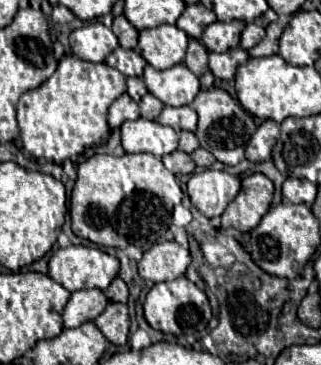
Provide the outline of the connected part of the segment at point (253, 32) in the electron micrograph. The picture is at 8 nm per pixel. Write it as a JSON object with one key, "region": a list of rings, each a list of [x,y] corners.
{"region":[[[247,23],[245,29],[243,29],[243,33],[241,33],[241,43],[239,43],[239,47],[247,51],[247,49],[255,47],[263,37],[265,37],[265,29],[263,29],[263,27],[259,27],[259,25],[255,25],[255,23]]]}

